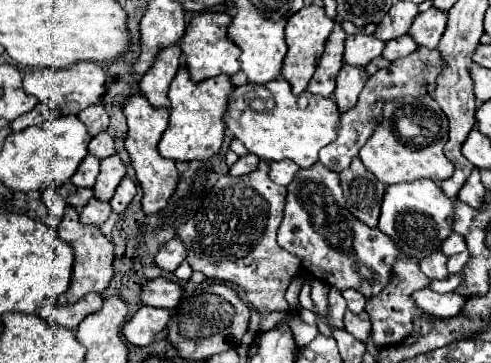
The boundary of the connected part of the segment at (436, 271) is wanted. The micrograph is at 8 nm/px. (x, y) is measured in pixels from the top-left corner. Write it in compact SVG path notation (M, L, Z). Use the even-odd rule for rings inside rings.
M436 252L436 254L426 256L426 258L420 262L420 268L422 268L422 272L424 272L428 278L444 280L444 278L448 278L446 260L448 260L448 258L446 258L442 252Z

